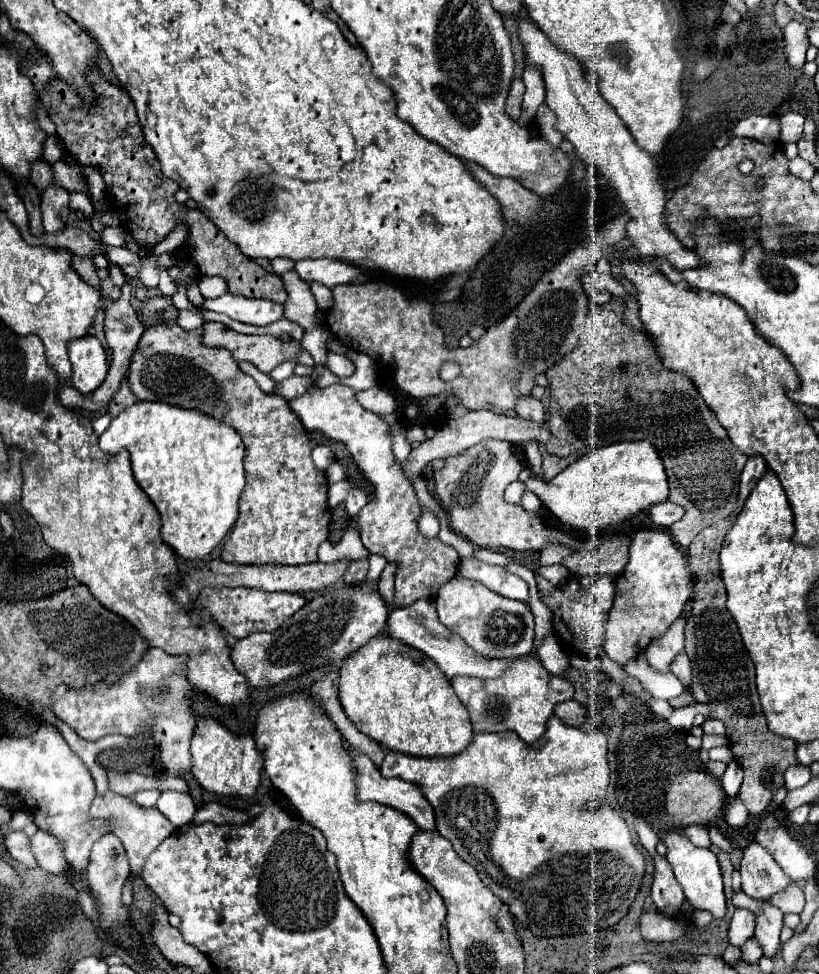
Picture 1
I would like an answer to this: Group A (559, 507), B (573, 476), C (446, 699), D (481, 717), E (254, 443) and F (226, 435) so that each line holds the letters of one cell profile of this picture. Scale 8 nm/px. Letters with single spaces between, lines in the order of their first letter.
A B
C
D
E
F

